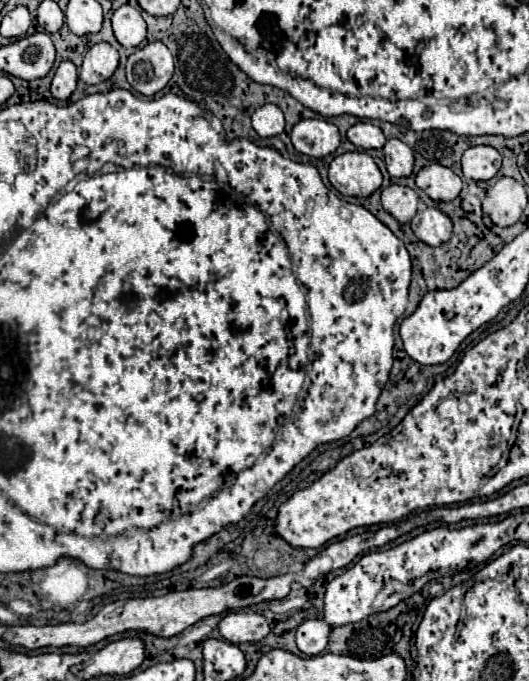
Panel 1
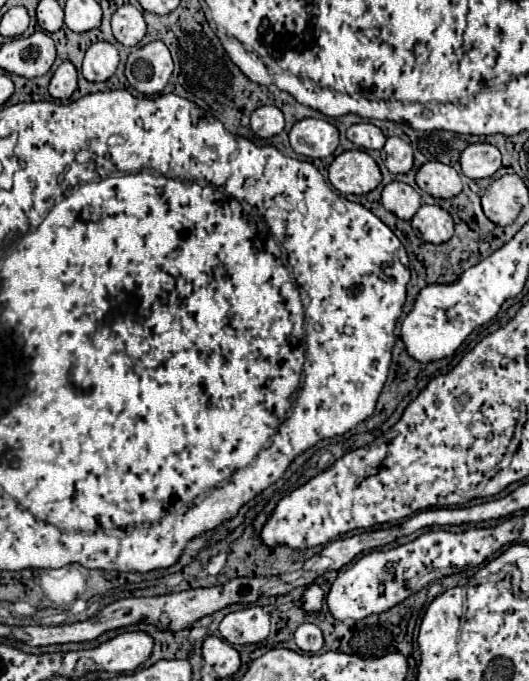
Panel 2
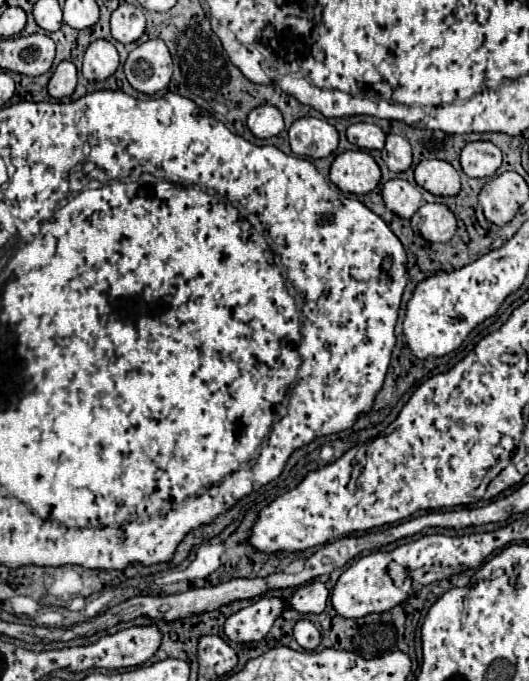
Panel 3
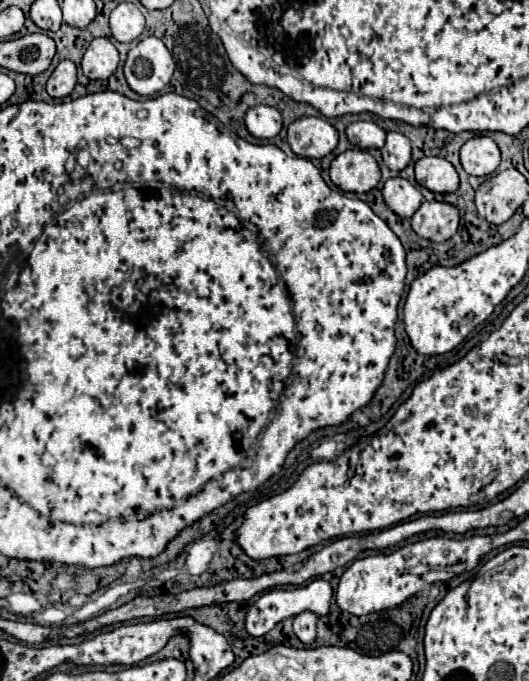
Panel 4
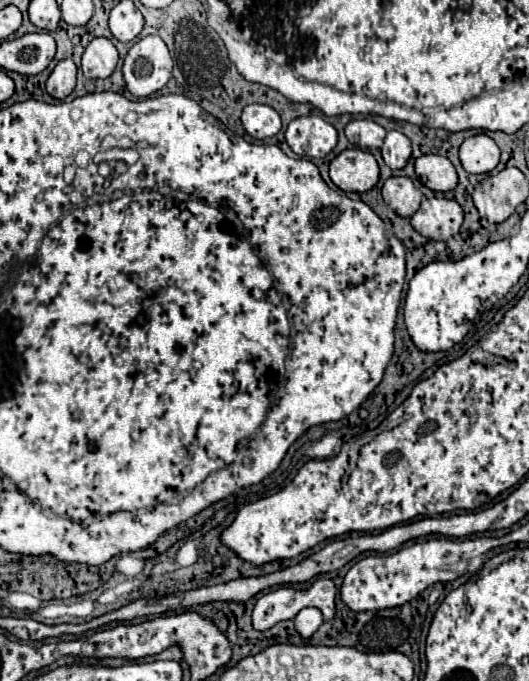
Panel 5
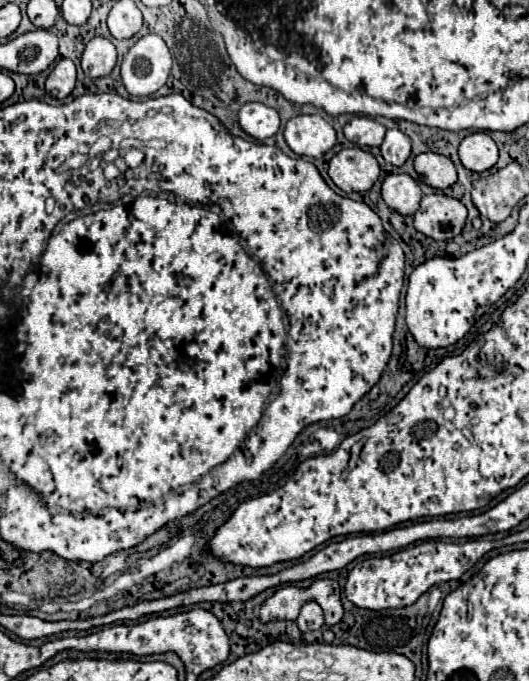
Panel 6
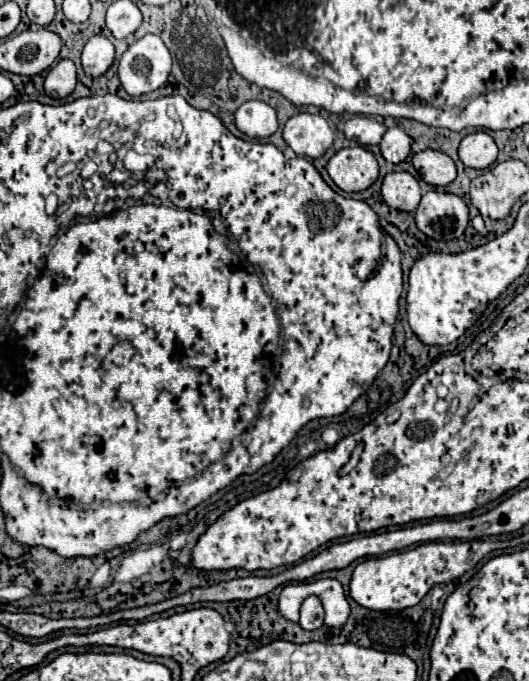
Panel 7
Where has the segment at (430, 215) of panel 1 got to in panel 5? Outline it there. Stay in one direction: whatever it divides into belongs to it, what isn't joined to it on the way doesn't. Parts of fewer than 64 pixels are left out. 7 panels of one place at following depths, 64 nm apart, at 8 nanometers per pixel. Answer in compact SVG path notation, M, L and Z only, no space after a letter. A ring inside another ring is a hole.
M424 198L420 210L412 216L416 232L430 240L448 240L458 234L464 220L460 204L446 198Z

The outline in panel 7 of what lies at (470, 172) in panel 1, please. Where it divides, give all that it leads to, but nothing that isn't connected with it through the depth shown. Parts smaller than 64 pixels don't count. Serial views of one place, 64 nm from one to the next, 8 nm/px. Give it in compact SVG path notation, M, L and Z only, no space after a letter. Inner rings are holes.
M472 132L472 134L464 136L464 140L458 148L458 156L464 162L464 166L484 170L484 168L488 168L490 164L496 162L498 148L496 148L494 140L490 138L490 134Z

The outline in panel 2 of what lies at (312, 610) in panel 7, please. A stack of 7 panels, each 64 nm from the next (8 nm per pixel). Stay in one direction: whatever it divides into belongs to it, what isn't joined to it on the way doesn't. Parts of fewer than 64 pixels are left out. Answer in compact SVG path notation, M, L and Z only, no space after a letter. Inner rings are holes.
M312 623L300 624L294 632L296 636L296 644L302 652L308 652L308 654L316 654L322 646L324 646L324 636L322 636L322 630Z

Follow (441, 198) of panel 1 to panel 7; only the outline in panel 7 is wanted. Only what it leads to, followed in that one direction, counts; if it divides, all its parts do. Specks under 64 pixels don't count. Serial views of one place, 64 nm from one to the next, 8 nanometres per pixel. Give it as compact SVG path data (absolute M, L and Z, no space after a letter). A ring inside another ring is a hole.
M422 150L414 154L414 168L426 184L446 186L456 178L456 166L450 156L438 150Z

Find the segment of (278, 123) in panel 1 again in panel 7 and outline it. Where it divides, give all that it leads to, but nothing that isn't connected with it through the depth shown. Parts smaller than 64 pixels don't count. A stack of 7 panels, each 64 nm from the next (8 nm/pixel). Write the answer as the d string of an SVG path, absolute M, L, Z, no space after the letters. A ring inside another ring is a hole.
M250 100L236 110L236 128L250 138L268 138L278 128L276 110L264 102Z

